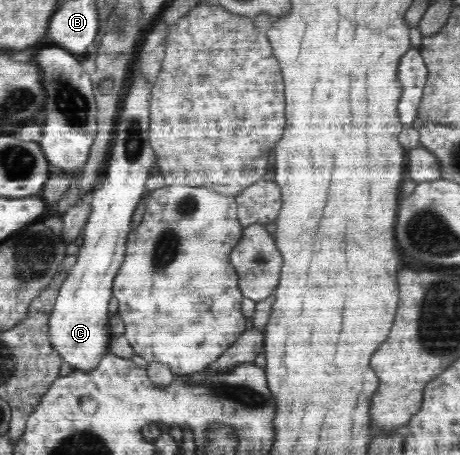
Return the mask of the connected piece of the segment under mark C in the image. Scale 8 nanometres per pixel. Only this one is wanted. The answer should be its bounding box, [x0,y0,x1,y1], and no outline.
[49,71,156,372]

